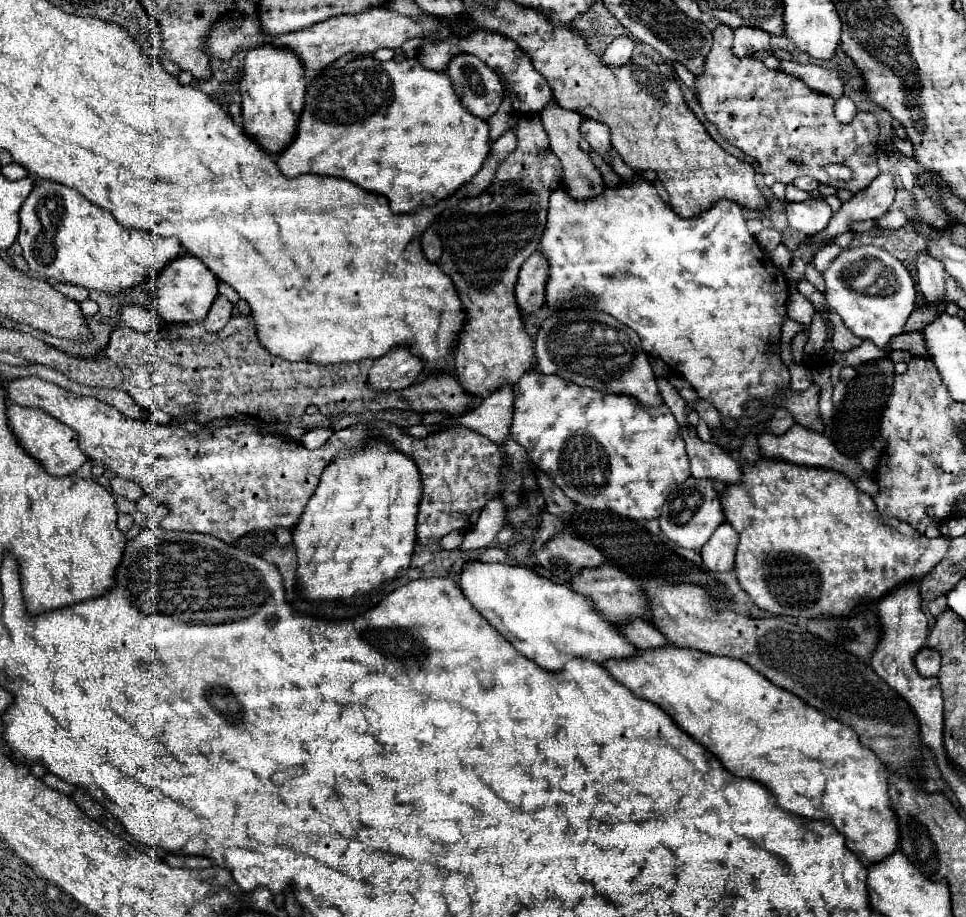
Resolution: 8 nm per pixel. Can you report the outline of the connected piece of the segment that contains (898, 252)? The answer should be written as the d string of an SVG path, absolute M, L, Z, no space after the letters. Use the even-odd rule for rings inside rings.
M907 222L905 228L899 230L879 230L873 228L871 232L861 232L855 236L851 246L861 246L861 244L873 244L881 250L887 250L889 254L893 254L895 258L899 258L901 262L909 262L913 264L913 258L917 256L917 250L925 250L925 236L919 236L911 222Z

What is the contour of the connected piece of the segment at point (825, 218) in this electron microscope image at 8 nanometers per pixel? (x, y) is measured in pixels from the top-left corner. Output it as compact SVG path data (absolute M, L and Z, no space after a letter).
M821 196L821 198L809 198L805 202L791 202L791 204L787 204L785 214L787 214L787 222L793 230L813 236L813 234L817 234L817 230L823 230L829 224L833 210Z

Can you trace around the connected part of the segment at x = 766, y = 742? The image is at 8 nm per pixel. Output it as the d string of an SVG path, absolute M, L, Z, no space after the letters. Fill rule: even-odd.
M667 644L653 650L637 650L629 658L609 658L603 666L613 680L627 686L637 698L661 706L733 774L757 778L765 784L785 810L811 820L831 822L839 834L845 836L849 850L865 858L867 864L879 862L897 850L897 818L893 818L893 810L889 810L885 766L881 766L873 750L861 746L857 734L843 722L835 722L827 714L813 710L813 706L805 704L789 690L775 686L741 660L711 656L693 648Z

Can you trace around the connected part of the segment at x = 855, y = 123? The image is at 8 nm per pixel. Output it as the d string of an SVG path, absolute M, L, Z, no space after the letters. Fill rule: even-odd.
M719 24L719 26L713 30L713 48L711 48L711 52L709 52L705 64L703 64L701 74L695 78L695 96L697 96L699 104L701 104L707 120L717 126L719 134L721 134L727 142L731 142L735 148L739 148L739 150L745 152L747 156L755 158L755 160L759 162L761 172L773 174L773 176L777 178L777 182L783 182L783 184L791 184L797 176L811 176L811 178L815 178L815 180L821 182L821 184L835 186L835 188L847 188L847 190L851 190L851 192L855 194L857 190L863 190L865 186L869 186L869 182L873 182L873 178L879 176L879 168L877 168L879 124L877 124L877 120L875 120L875 116L873 116L871 112L857 112L857 116L855 116L849 124L843 124L843 122L839 122L839 120L835 118L835 114L833 114L833 104L835 104L835 98L833 98L833 96L827 96L827 94L821 94L821 92L817 92L817 90L811 90L803 80L799 80L799 78L795 78L795 76L789 76L789 74L785 74L785 72L781 72L781 70L769 70L769 68L763 64L763 60L759 60L759 58L755 58L755 56L745 56L745 58L735 56L735 54L731 52L731 44L729 44L729 42L731 42L731 28L729 28L727 24ZM829 164L845 164L845 166L849 166L849 168L853 170L853 180L851 180L851 182L833 182L833 180L827 176L827 166L829 166Z

